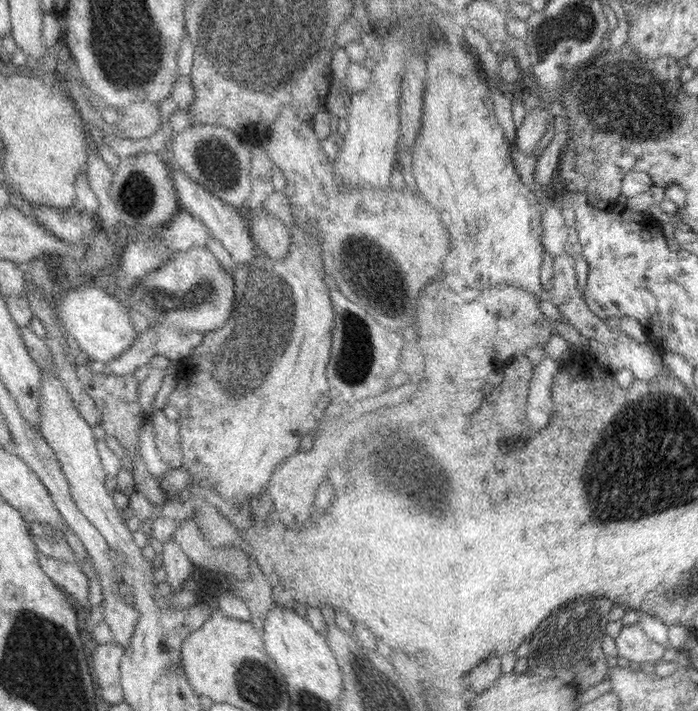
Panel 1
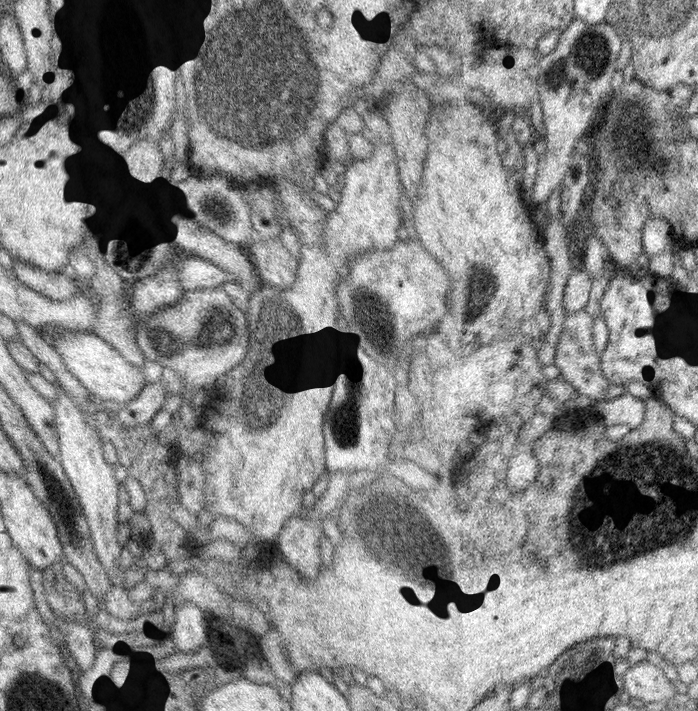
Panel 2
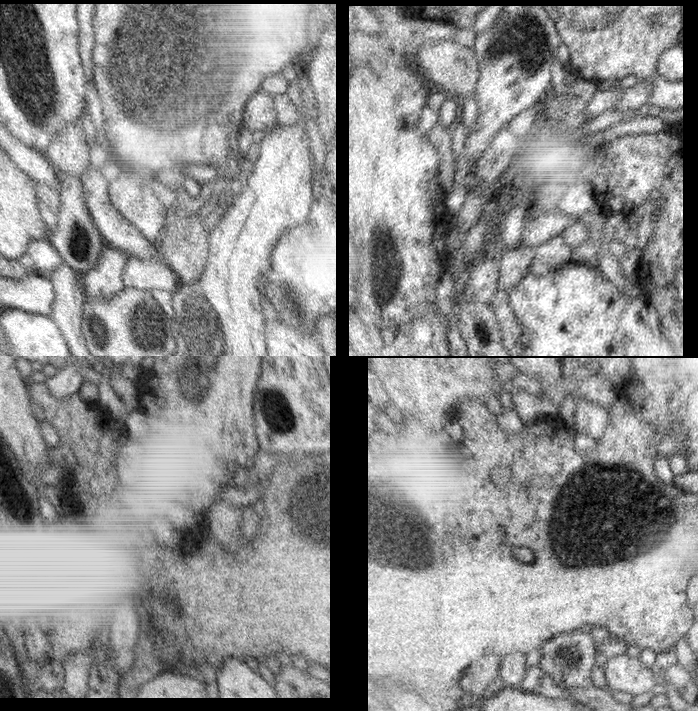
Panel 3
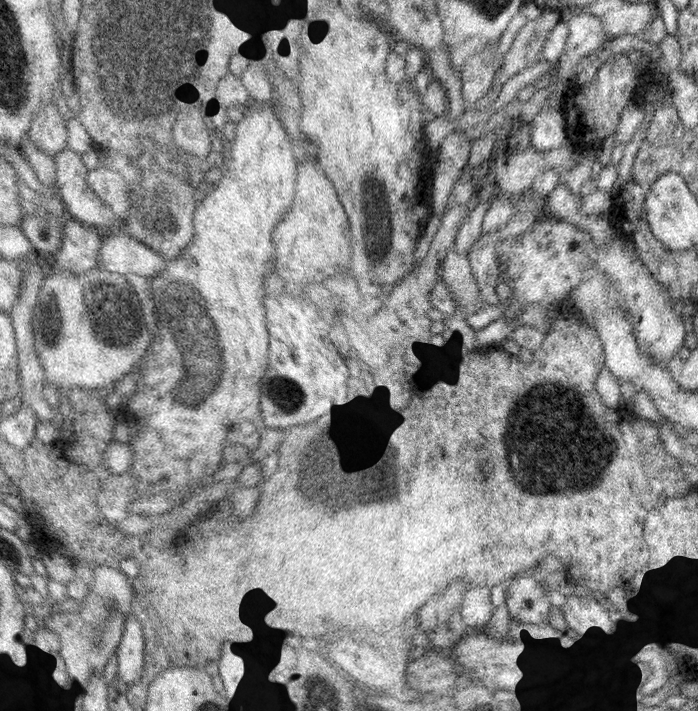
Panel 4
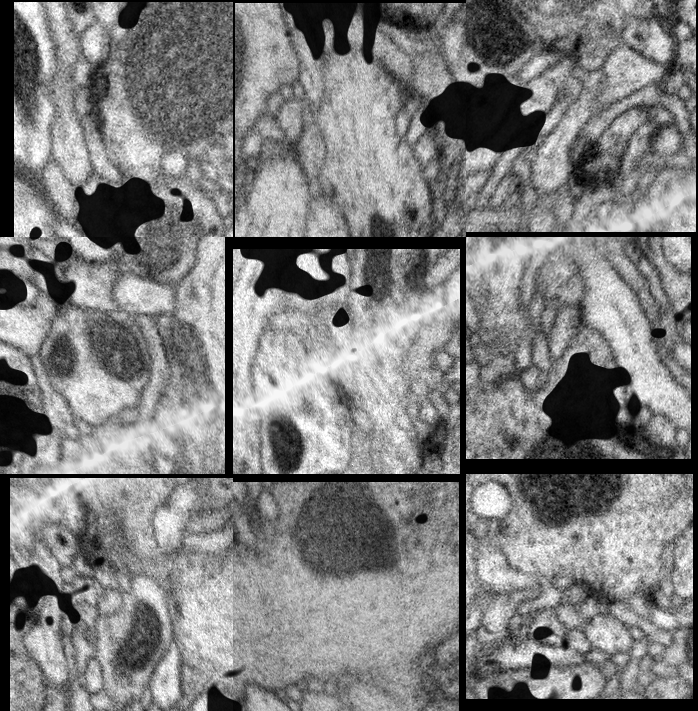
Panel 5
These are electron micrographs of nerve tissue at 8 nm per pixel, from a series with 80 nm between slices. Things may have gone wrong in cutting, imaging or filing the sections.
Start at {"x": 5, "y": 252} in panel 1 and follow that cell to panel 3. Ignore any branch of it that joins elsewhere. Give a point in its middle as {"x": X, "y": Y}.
{"x": 32, "y": 295}

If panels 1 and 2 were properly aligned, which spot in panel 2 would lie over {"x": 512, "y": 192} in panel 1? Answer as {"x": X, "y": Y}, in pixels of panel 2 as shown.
{"x": 525, "y": 255}

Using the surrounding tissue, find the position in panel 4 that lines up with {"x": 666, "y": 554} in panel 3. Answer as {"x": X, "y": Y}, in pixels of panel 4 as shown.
{"x": 616, "y": 488}

